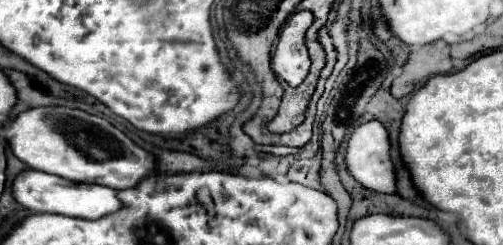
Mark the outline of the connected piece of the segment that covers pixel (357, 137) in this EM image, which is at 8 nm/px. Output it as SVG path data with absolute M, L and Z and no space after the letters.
M379 121L363 123L351 133L345 147L345 167L349 175L365 189L379 191L379 193L395 193L395 175L393 175L393 163L389 157L389 135Z

